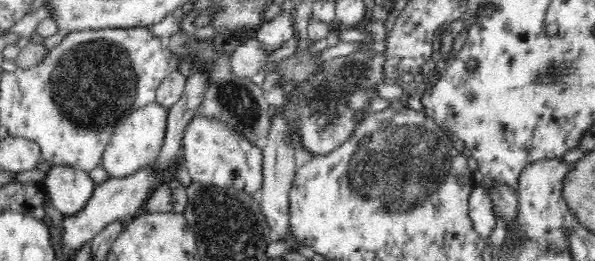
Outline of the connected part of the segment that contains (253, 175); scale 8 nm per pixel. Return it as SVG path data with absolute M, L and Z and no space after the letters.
M194 116L186 126L183 140L186 166L193 181L222 189L234 189L250 197L258 197L263 190L263 153L250 144L243 135L236 133L219 120Z

